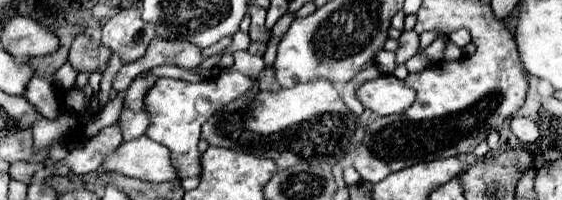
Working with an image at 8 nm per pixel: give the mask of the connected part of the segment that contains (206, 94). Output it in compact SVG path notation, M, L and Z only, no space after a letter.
M229 69L229 71L217 73L209 79L203 79L199 83L189 83L189 81L181 81L181 79L159 79L153 85L153 89L145 97L145 105L149 105L151 115L153 115L153 125L149 127L147 137L153 141L159 141L159 143L165 143L165 147L173 155L173 165L177 167L179 179L195 177L201 173L201 161L199 161L199 151L197 151L201 125L211 115L221 111L225 105L229 105L231 101L235 101L241 95L245 95L247 91L251 91L253 83L255 81L251 77L247 77L235 69Z

